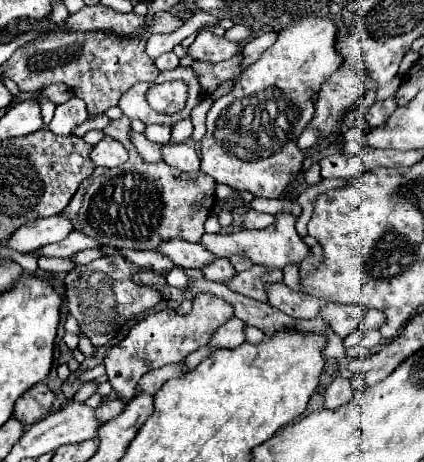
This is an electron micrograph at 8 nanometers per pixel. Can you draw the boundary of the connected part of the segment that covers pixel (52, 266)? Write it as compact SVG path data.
M40 258L38 266L40 270L46 270L46 272L68 272L72 268L70 260L66 258Z

